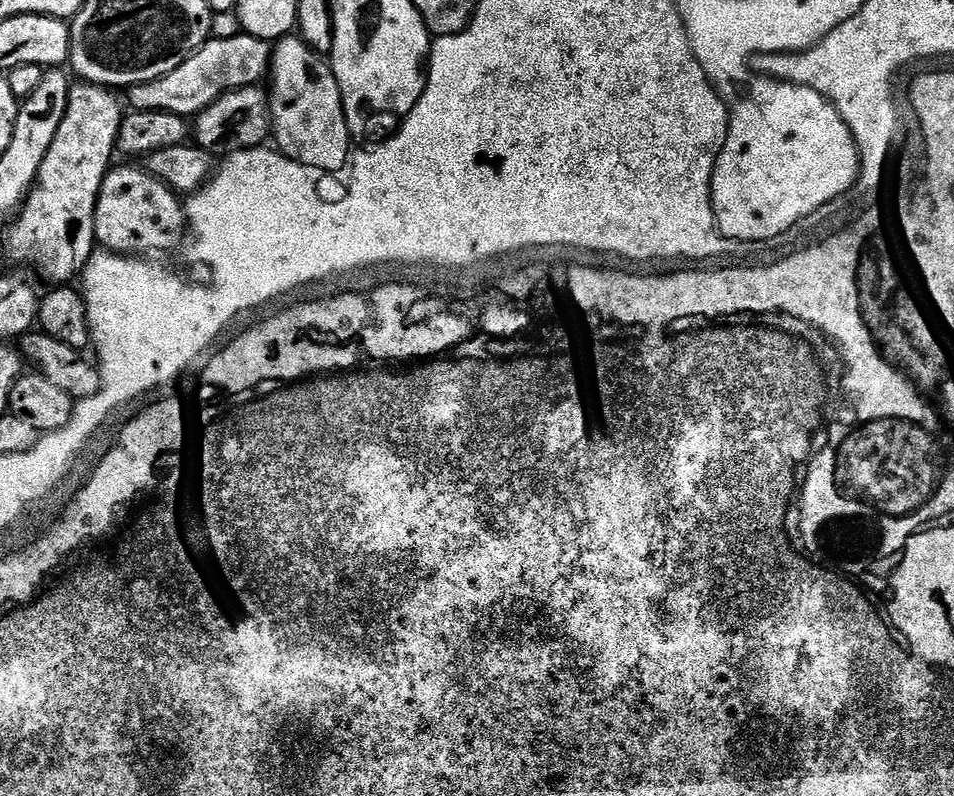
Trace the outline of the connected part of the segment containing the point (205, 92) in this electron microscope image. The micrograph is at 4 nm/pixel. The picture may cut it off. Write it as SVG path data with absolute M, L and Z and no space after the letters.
M247 34L217 40L210 38L194 55L186 58L178 70L170 70L170 74L162 78L154 78L145 84L134 84L127 89L127 107L137 112L158 110L195 118L228 92L259 85L260 79L269 75L272 50L273 45L269 41Z

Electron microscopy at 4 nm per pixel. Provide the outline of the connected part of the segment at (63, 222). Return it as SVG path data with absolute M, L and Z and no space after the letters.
M73 83L66 118L62 118L62 126L58 126L58 134L54 134L54 142L42 162L32 191L24 201L24 207L4 232L4 252L16 263L13 265L36 264L37 270L49 280L49 285L64 286L72 282L75 276L77 279L90 262L93 252L97 251L96 203L104 177L113 167L112 156L116 152L118 130L126 115L121 97L119 100L116 96L119 95L115 91L99 84Z

